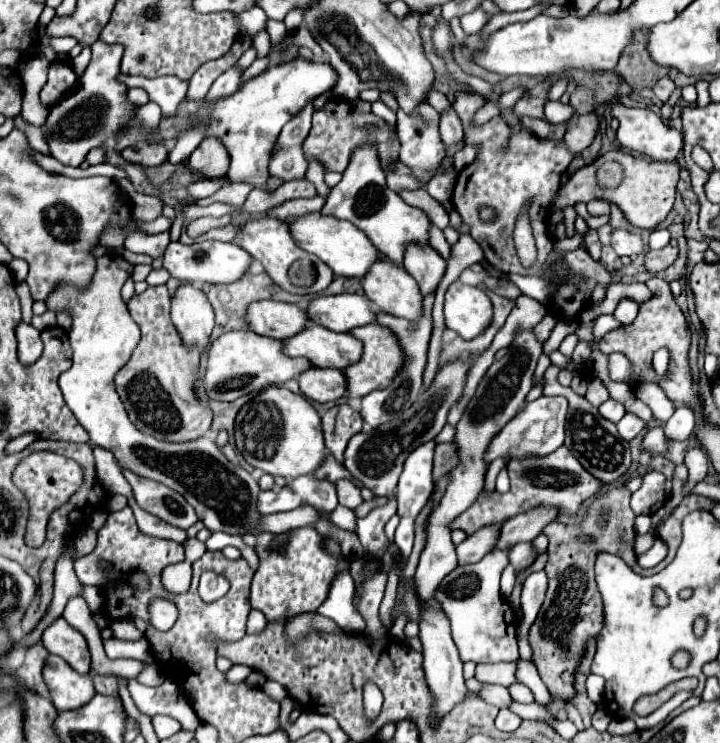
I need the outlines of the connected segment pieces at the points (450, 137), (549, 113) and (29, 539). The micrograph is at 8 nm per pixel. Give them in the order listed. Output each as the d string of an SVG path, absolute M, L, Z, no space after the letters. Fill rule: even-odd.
M448 109L442 117L440 117L440 139L444 143L446 149L450 149L456 143L462 143L462 123L460 119L454 115L454 109Z
M548 101L546 103L546 119L550 123L564 123L572 117L574 113L573 107L560 101Z
M34 453L22 459L22 463L18 463L14 471L14 483L30 499L30 523L26 531L26 545L40 547L44 543L46 523L48 523L50 513L58 509L62 503L66 503L66 499L70 499L70 495L82 485L82 475L84 471L82 467L78 467L74 459L54 455L54 453Z

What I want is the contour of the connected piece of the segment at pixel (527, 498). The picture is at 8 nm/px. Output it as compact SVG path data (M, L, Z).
M564 445L544 457L512 459L508 463L508 475L510 475L510 491L508 493L500 495L498 491L488 493L486 489L482 489L478 499L474 501L474 505L468 507L462 515L458 515L450 523L450 529L462 529L464 533L472 535L478 527L508 521L514 515L528 511L530 507L538 507L538 505L556 505L560 511L568 511L574 515L582 501L586 501L588 497L596 495L602 489L602 485L586 469L582 469L582 465L576 461L576 457Z

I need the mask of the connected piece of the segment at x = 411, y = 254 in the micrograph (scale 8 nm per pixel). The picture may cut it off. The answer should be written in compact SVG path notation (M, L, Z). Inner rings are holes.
M410 247L406 249L406 259L404 265L410 265L410 275L416 279L418 289L422 297L436 293L444 273L446 273L446 261L430 247Z

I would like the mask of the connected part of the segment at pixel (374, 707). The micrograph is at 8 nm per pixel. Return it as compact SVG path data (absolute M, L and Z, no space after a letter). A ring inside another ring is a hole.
M374 683L364 685L364 709L368 719L376 719L378 711L382 709L382 693Z

